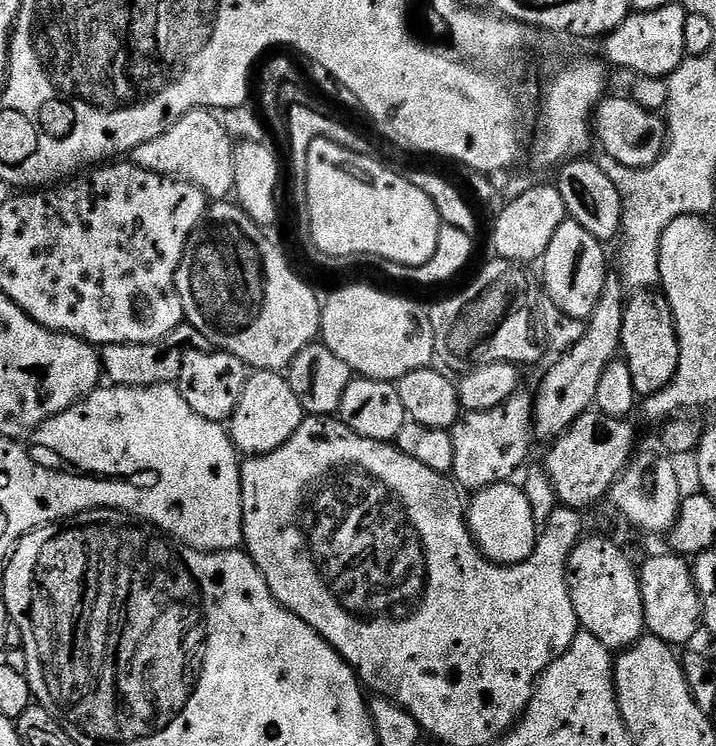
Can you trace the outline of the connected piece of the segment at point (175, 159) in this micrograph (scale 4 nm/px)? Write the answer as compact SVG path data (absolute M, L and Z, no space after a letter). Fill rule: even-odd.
M199 108L174 122L166 134L142 142L130 153L131 163L142 170L185 180L204 191L209 201L220 202L234 192L234 137L224 129L223 119L215 111Z

